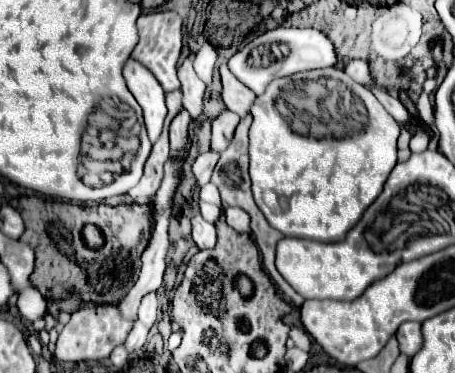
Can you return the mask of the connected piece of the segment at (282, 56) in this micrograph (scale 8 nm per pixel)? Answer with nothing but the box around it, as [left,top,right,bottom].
[228,28,336,94]

